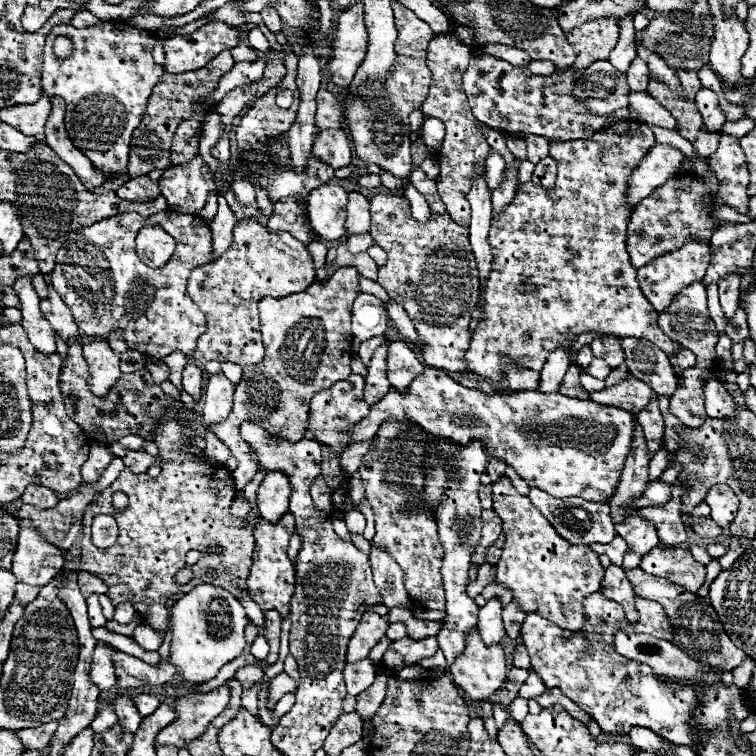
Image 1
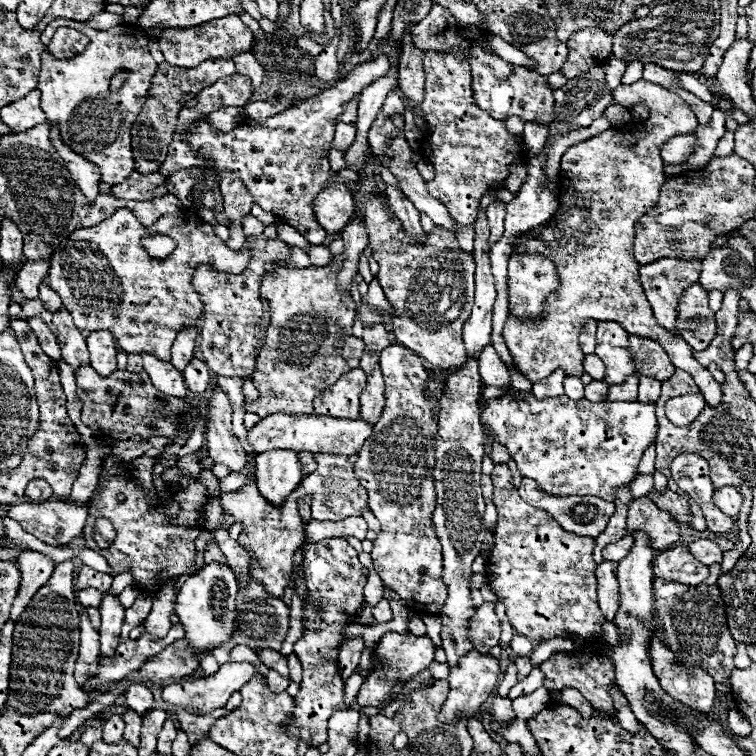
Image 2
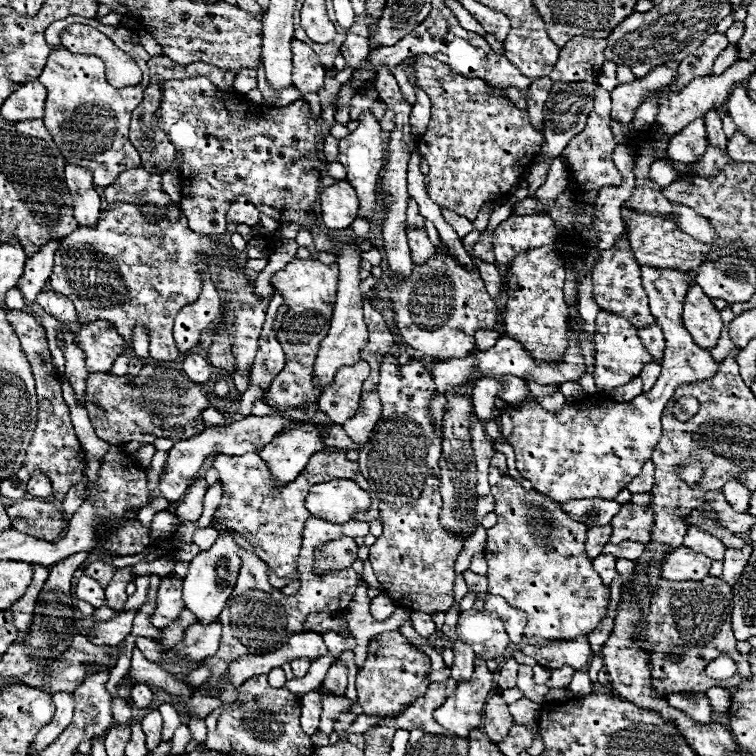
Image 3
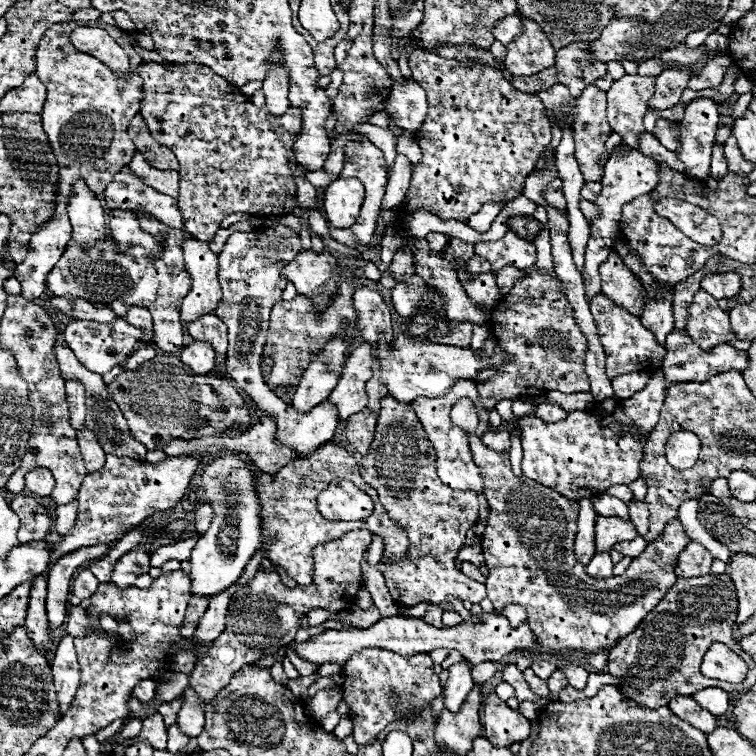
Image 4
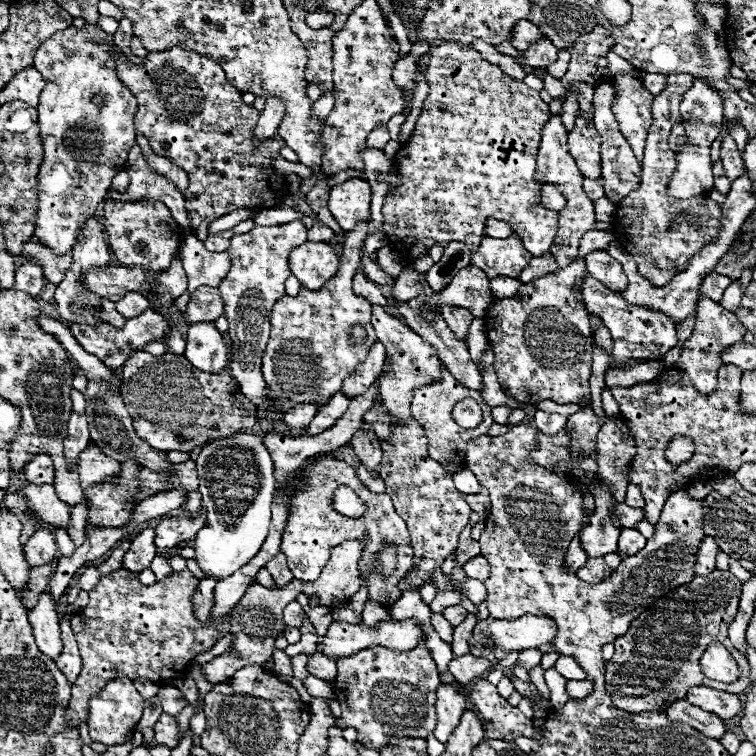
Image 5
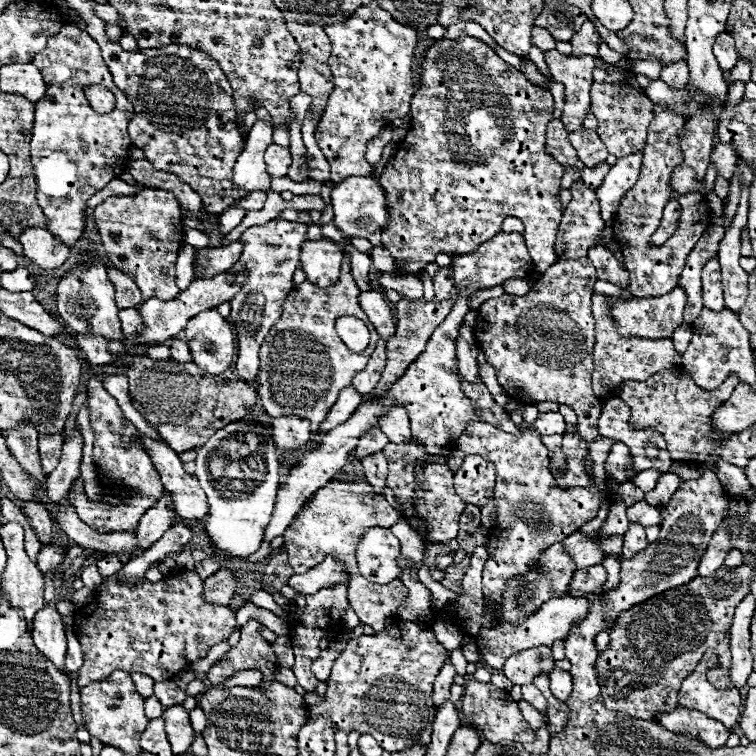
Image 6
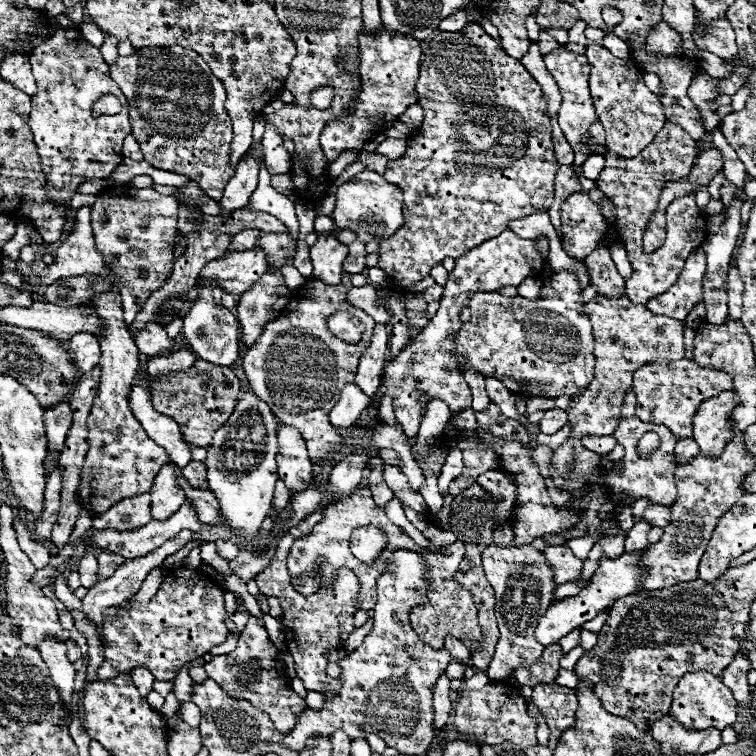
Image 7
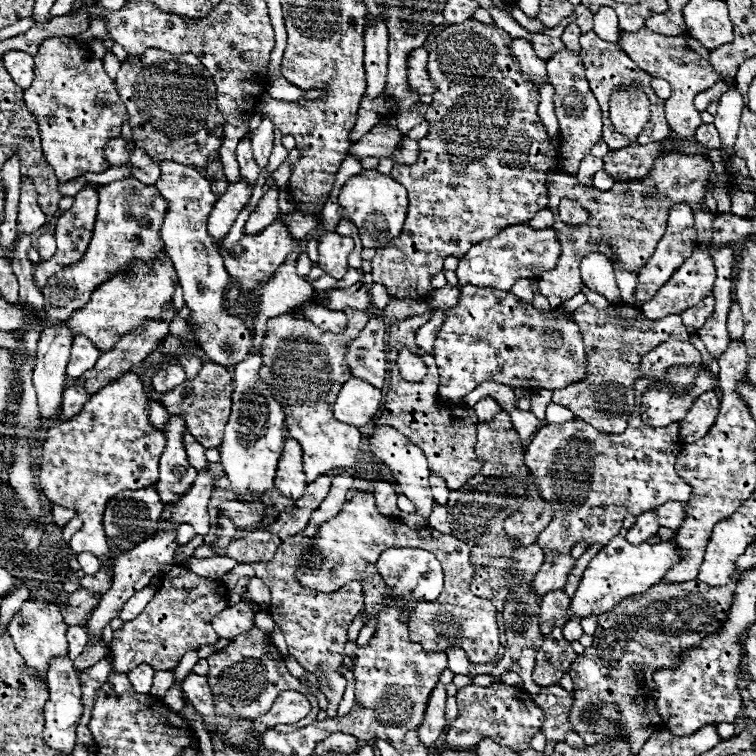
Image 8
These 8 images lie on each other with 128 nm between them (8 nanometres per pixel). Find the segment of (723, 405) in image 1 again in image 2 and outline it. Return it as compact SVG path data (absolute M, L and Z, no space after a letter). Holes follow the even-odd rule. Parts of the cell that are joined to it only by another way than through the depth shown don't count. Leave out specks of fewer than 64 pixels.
M646 80L620 85L612 95L616 102L626 107L648 104L650 120L614 126L564 152L558 210L554 218L544 224L538 236L526 238L526 242L514 246L516 254L546 254L556 266L560 286L546 298L544 312L538 320L522 322L510 314L502 334L516 368L532 382L538 382L550 376L558 366L562 366L568 376L582 376L585 354L578 346L582 324L590 318L596 322L618 322L628 334L660 342L672 364L694 378L706 404L714 408L722 400L722 386L694 360L692 348L682 338L658 326L640 286L640 264L632 254L634 222L656 206L658 188L666 180L660 146L672 136L692 134L698 120L680 96Z

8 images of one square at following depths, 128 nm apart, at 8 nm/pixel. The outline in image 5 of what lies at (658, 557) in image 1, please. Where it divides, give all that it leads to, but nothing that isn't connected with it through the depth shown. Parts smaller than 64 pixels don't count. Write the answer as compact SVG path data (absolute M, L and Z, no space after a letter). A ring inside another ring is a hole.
M704 538L698 546L696 552L696 562L694 562L694 574L696 576L708 576L716 568L716 554L718 546L714 538Z

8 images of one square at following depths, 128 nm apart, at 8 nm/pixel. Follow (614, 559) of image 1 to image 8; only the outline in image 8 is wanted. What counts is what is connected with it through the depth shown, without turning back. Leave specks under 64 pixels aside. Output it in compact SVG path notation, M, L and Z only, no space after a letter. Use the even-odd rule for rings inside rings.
M654 510L642 512L642 514L638 516L638 522L626 532L626 540L636 546L638 542L644 542L644 540L648 540L652 534L656 534L658 528L660 528L660 526L656 524L656 512L654 512Z

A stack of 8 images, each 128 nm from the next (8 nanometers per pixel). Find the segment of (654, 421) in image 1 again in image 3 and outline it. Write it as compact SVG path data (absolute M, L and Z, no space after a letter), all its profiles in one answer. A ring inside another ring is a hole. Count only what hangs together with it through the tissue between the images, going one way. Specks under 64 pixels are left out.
M648 460L640 472L640 476L636 476L632 480L632 484L628 486L628 490L632 494L640 494L640 492L650 492L654 486L654 464Z

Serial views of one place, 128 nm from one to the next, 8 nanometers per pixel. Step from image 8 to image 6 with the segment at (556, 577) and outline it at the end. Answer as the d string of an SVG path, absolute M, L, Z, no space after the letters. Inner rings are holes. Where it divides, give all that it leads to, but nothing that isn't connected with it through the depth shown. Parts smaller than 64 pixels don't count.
M582 532L568 536L562 544L566 546L568 554L576 562L576 568L590 568L590 566L602 562L602 558L604 558L604 552L598 544L594 544L594 538L586 536Z

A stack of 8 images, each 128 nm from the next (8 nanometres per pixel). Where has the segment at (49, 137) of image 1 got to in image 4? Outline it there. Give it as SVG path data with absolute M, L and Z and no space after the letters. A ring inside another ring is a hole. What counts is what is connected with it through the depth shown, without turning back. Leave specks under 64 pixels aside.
M74 182L72 198L68 202L68 216L72 222L72 238L78 244L98 244L106 238L106 222L104 222L104 208L96 194L90 194L90 188L84 182Z

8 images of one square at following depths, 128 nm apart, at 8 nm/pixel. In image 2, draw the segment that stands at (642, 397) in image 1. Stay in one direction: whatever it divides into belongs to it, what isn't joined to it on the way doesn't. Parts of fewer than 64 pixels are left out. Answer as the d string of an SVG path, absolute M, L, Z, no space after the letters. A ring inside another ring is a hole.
M632 374L630 378L626 378L626 382L618 384L618 386L610 386L608 388L608 396L606 400L610 402L634 402L638 400L638 376Z

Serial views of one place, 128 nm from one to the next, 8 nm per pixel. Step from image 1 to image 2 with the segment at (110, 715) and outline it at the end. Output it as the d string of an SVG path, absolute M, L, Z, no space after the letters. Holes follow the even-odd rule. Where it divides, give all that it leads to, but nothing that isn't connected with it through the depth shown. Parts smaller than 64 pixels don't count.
M114 714L110 718L104 720L104 740L108 744L116 744L122 740L122 732L124 732L124 722L122 722L122 716Z

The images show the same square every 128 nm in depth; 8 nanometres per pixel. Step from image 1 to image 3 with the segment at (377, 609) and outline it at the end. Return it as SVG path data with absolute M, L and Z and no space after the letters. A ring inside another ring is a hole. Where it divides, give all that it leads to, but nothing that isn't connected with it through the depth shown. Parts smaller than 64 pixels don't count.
M336 660L330 666L330 670L328 670L328 674L322 682L322 688L326 692L332 692L332 694L344 694L346 692L346 682L348 682L348 668L342 660Z

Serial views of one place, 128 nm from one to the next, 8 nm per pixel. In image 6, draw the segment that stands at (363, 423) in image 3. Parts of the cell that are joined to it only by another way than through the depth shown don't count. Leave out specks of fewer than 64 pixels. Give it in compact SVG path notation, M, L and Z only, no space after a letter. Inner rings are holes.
M382 452L368 454L366 458L362 458L362 468L364 468L364 476L372 484L374 492L382 494L382 490L386 488L386 472L388 472L384 454Z

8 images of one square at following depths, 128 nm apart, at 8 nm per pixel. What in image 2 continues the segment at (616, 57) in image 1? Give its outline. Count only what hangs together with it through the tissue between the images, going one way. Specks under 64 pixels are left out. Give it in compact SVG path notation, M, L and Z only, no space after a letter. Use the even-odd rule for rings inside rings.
M610 54L604 66L606 66L606 86L612 88L612 90L616 90L620 86L620 80L622 80L622 76L626 72L628 62L626 60L618 60L618 58L614 58Z

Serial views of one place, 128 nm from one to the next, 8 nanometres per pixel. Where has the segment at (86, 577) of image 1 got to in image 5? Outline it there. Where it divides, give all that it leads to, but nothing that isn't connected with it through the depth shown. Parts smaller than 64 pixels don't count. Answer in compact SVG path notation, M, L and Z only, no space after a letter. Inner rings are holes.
M118 544L118 546L112 550L112 554L108 556L108 560L98 566L98 572L100 572L100 574L108 574L108 572L114 572L114 570L120 570L120 568L122 568L124 552L126 552L126 550L120 550L120 544Z

